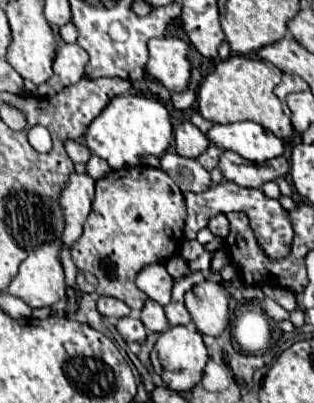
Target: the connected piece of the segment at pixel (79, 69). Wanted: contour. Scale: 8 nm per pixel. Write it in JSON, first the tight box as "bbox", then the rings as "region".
{"bbox":[38,43,89,97],"region":[[[57,43],[57,53],[53,59],[53,76],[38,86],[40,97],[51,97],[65,87],[77,83],[83,77],[83,69],[89,55],[77,43]]]}

